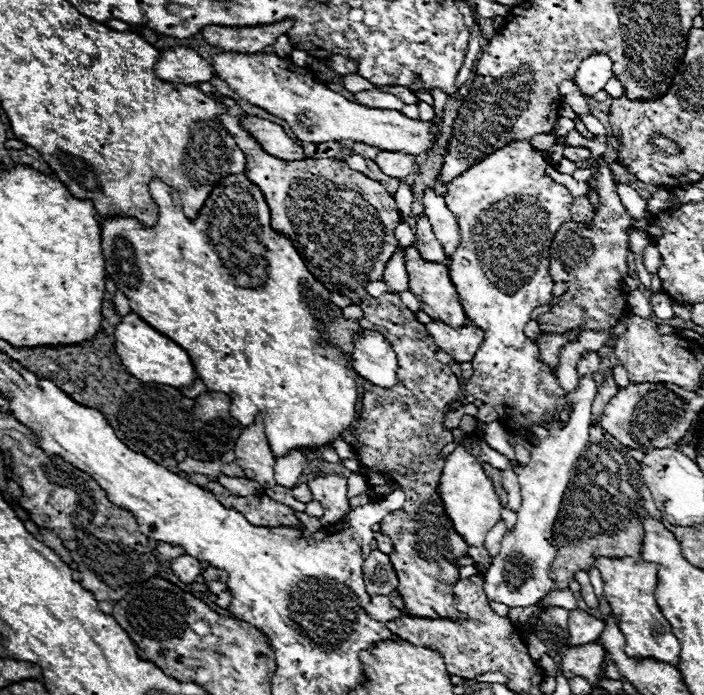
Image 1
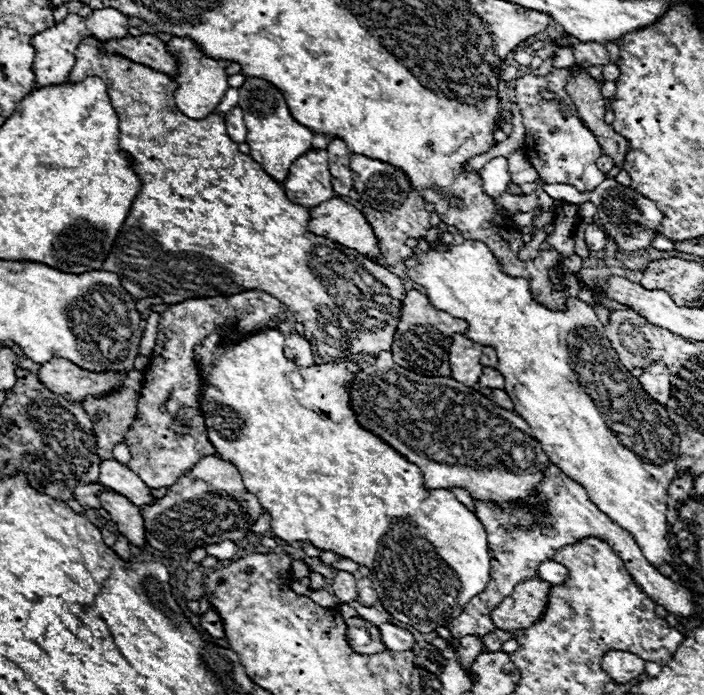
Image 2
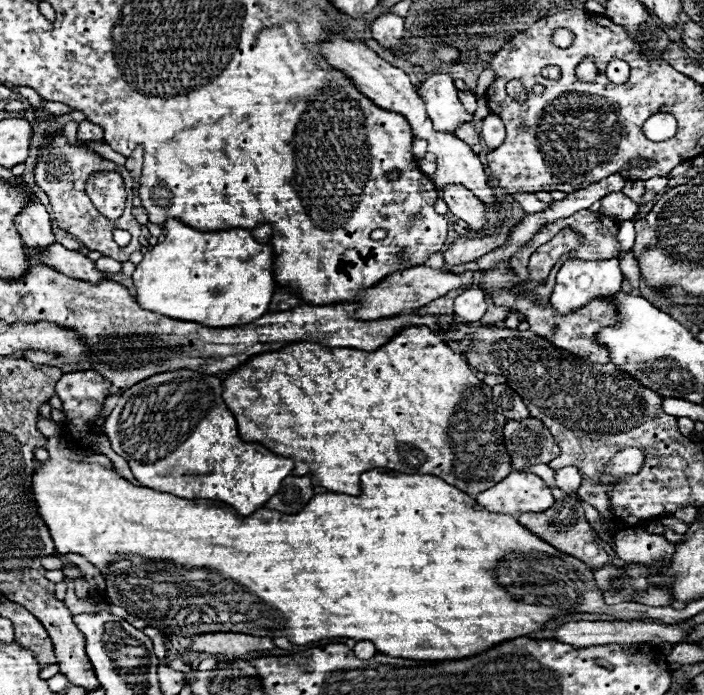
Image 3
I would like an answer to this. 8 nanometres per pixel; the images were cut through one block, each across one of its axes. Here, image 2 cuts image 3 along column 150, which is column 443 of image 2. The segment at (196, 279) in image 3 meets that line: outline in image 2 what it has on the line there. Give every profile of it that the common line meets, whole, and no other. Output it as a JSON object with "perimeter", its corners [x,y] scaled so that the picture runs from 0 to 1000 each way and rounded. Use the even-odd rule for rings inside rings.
{"perimeter":[[[594,345],[594,351],[585,357],[585,371],[594,374],[594,380],[588,386],[577,386],[577,397],[582,403],[588,403],[591,409],[597,409],[608,426],[608,435],[622,443],[622,446],[631,446],[636,449],[639,455],[645,458],[656,458],[665,463],[665,478],[662,483],[685,498],[699,498],[707,509],[707,535],[716,541],[716,550],[719,550],[719,567],[724,570],[727,581],[730,581],[730,590],[733,596],[756,616],[756,627],[761,627],[761,633],[767,633],[773,650],[781,656],[781,662],[813,691],[818,691],[832,708],[835,708],[835,717],[841,719],[841,725],[847,725],[847,731],[852,731],[852,737],[858,737],[866,748],[875,748],[875,754],[881,754],[881,760],[892,763],[898,768],[898,774],[909,783],[909,791],[915,794],[915,803],[923,809],[923,812],[932,812],[938,814],[940,809],[952,809],[957,814],[957,800],[955,794],[949,791],[949,780],[952,774],[946,774],[946,737],[949,737],[949,728],[946,728],[946,717],[949,717],[949,696],[955,694],[955,688],[960,685],[960,662],[963,662],[963,645],[966,645],[966,627],[963,627],[963,616],[960,610],[952,604],[949,599],[949,590],[946,584],[940,584],[938,578],[926,576],[926,570],[920,570],[915,564],[915,558],[909,555],[906,544],[895,538],[895,532],[889,532],[878,512],[875,512],[875,504],[869,501],[869,495],[864,492],[861,481],[858,481],[858,469],[852,466],[852,460],[847,458],[844,452],[844,440],[835,437],[835,435],[827,435],[821,429],[810,429],[807,432],[807,446],[804,449],[787,449],[787,446],[778,446],[767,437],[759,435],[756,423],[753,423],[753,412],[750,412],[750,403],[744,400],[727,400],[727,397],[719,397],[713,388],[710,388],[710,380],[707,374],[699,368],[699,363],[693,360],[690,351],[685,348],[673,348],[673,345],[662,345],[659,351],[639,351],[636,360],[614,360],[608,345]]]}

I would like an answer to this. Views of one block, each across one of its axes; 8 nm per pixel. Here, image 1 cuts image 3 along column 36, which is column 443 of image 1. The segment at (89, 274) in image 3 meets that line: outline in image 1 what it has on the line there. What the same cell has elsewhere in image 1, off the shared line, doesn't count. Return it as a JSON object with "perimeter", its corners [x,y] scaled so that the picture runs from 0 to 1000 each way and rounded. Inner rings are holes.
{"perimeter":[[[605,311],[594,314],[591,317],[591,325],[588,325],[588,337],[591,337],[591,360],[597,363],[597,368],[602,368],[602,374],[614,374],[619,380],[631,377],[634,374],[634,365],[631,365],[631,357],[625,354],[625,348],[619,345],[614,328],[611,328],[611,319]]]}

